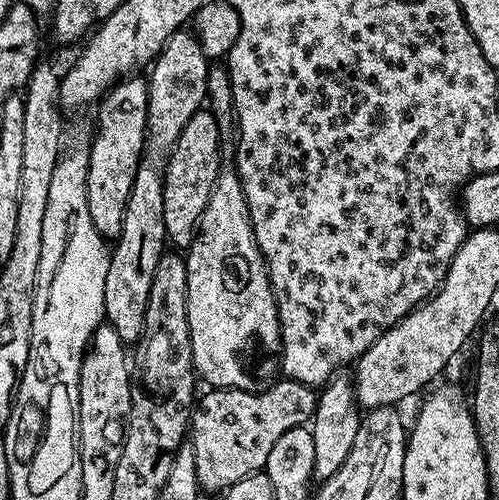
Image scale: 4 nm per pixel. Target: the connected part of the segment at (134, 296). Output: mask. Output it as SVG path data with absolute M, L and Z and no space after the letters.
M182 29L169 38L167 45L163 45L151 64L148 72L150 75L147 75L149 112L145 144L135 173L135 185L131 185L131 197L127 197L123 229L112 244L107 265L107 282L103 284L104 322L112 325L126 345L136 344L143 333L147 296L151 293L151 277L155 277L155 265L159 265L159 257L167 251L167 236L163 225L165 167L169 164L171 153L187 121L191 121L193 114L202 110L206 102L210 66L210 60L205 58L197 36L192 30Z

